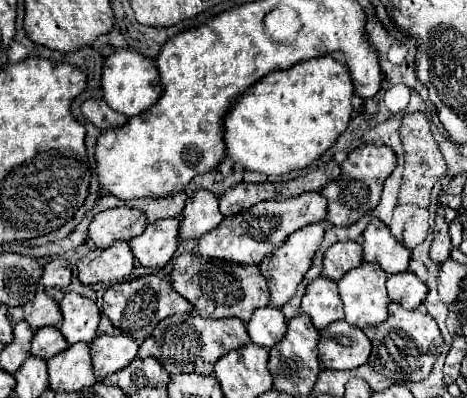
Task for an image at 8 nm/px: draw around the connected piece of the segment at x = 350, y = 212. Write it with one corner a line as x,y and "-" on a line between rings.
361,145
355,151
347,155
347,159
341,163
341,175
333,181
327,183
321,189
321,195
327,199
327,221
331,221
335,227
349,227
357,223
365,213
377,207
381,189
385,179
393,173
397,165
397,157
391,147
375,147
375,145

